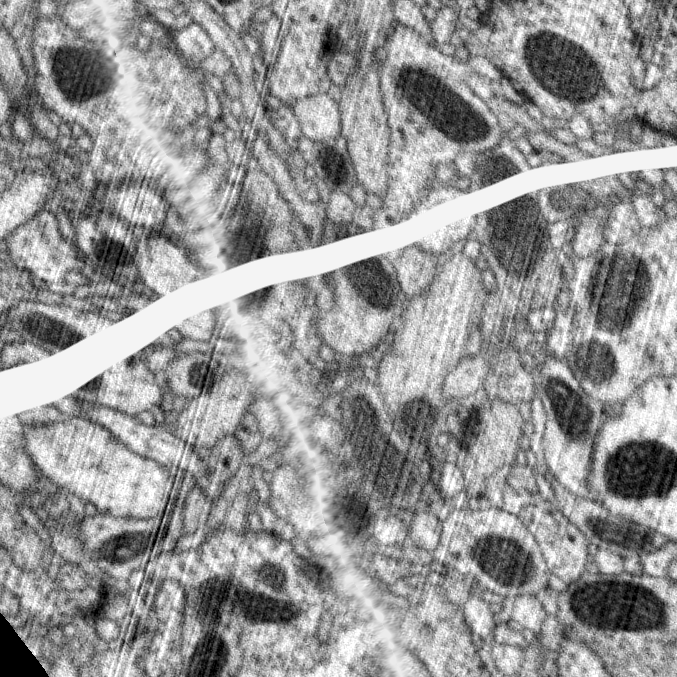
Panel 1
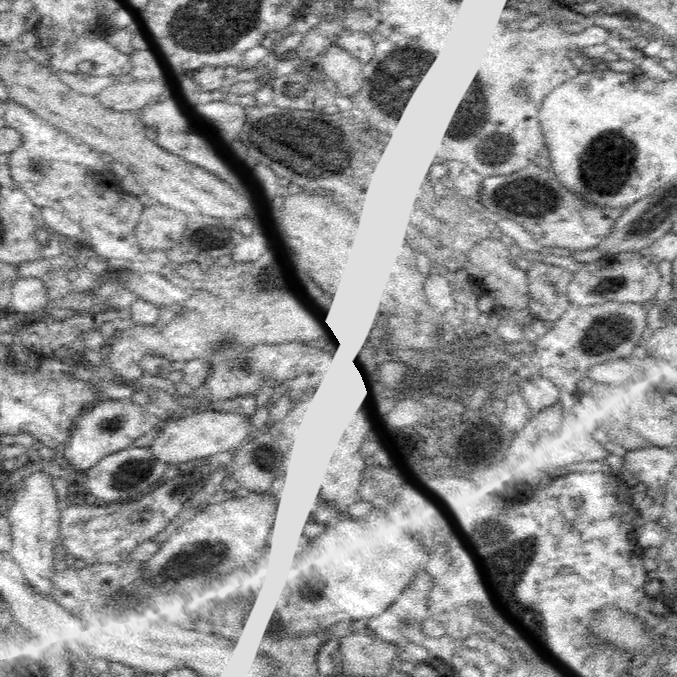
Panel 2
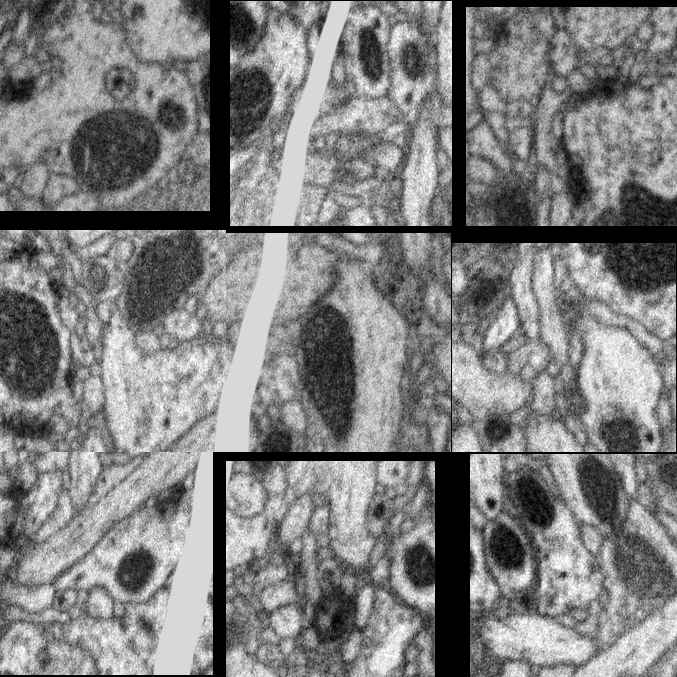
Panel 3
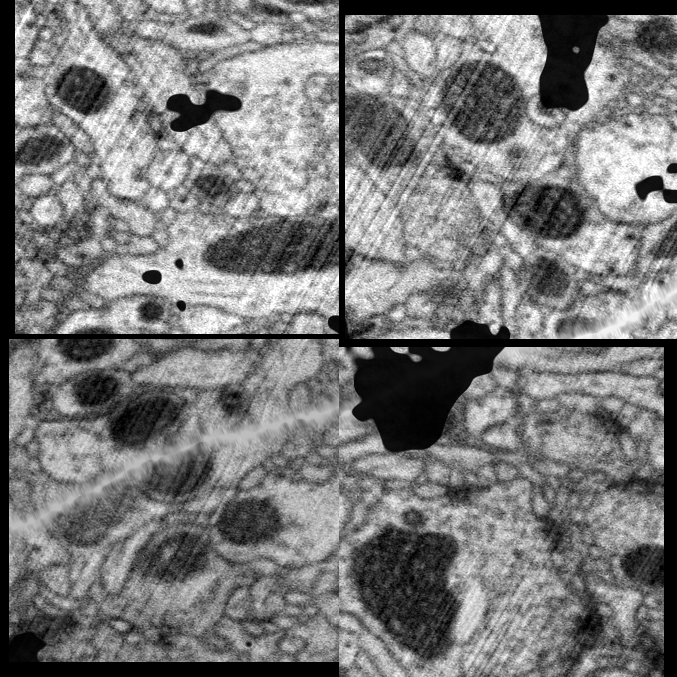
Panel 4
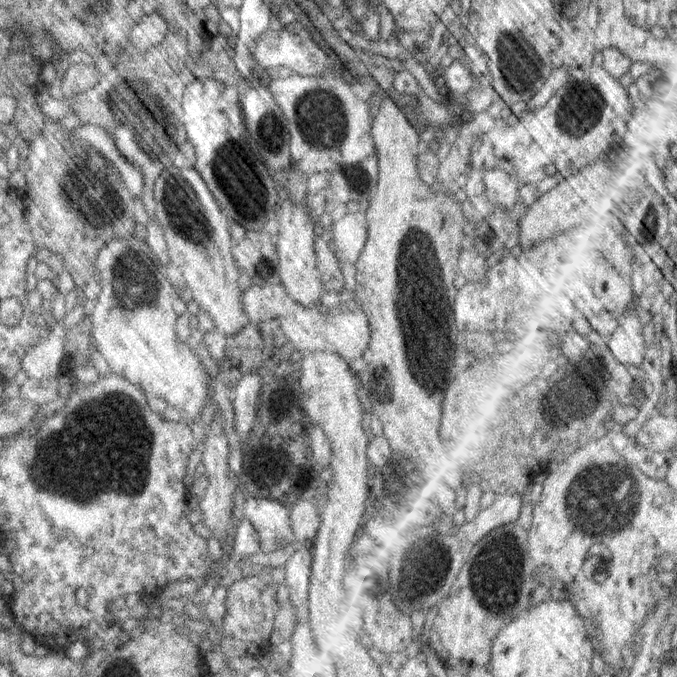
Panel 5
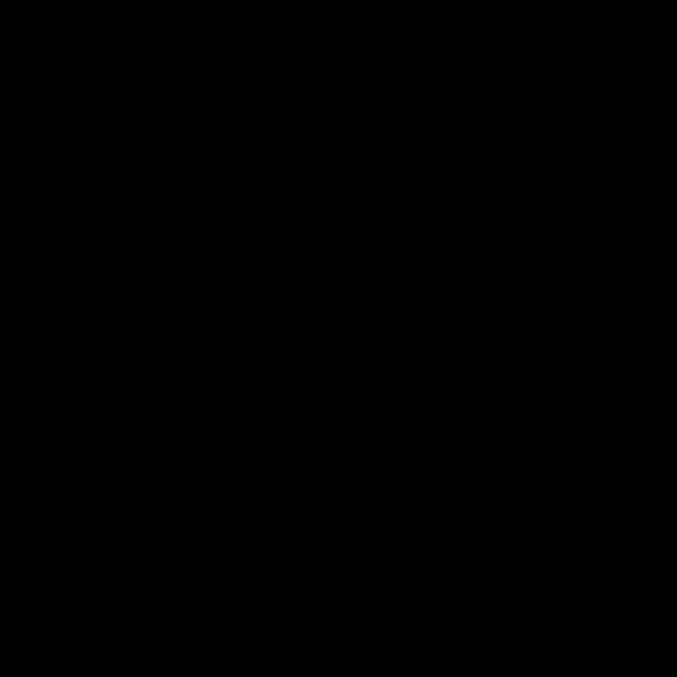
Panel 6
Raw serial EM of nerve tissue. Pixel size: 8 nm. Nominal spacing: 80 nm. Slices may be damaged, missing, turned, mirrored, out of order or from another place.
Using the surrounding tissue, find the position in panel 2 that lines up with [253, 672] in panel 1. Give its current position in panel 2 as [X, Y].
[558, 601]

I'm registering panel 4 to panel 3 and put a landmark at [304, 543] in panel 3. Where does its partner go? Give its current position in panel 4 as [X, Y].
[118, 229]

